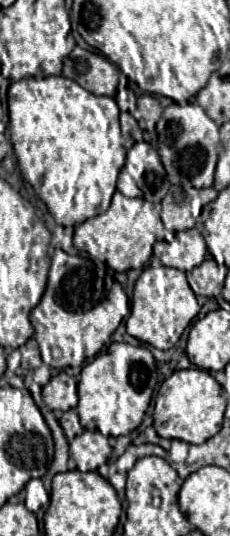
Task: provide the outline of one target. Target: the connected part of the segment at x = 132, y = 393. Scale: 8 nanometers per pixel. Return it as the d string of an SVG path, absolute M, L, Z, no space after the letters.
M110 343L104 353L90 361L78 381L78 415L84 429L98 429L102 435L120 437L134 431L150 405L154 387L158 381L158 367L152 353L146 347L134 347L128 343Z

